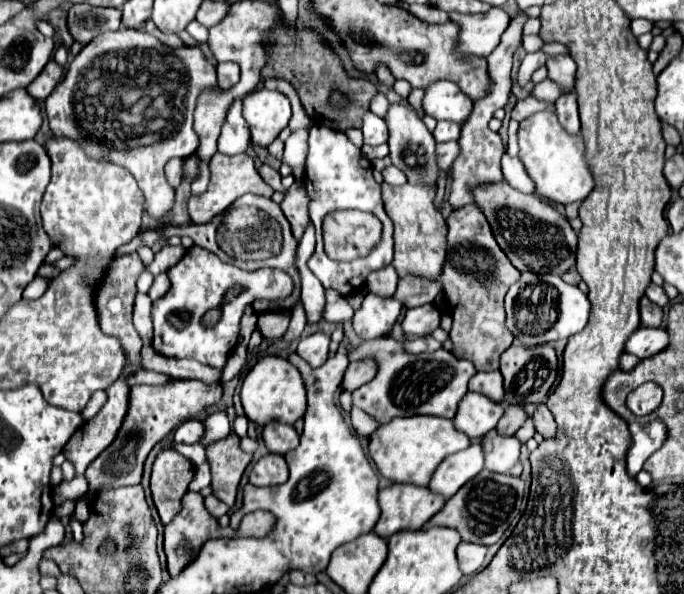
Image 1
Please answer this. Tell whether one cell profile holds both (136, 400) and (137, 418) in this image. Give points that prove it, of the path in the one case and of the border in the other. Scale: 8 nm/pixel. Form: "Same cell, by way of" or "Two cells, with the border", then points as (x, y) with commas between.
Same cell, by way of (136, 414)

